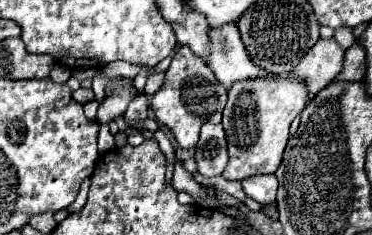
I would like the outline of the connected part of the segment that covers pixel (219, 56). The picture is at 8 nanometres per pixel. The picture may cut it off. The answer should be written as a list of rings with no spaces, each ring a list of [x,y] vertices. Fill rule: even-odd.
[[[225,24],[221,28],[211,28],[209,38],[211,38],[211,56],[207,64],[225,88],[231,88],[231,84],[237,80],[267,76],[265,70],[257,68],[249,60],[245,46],[239,38],[237,24]]]

